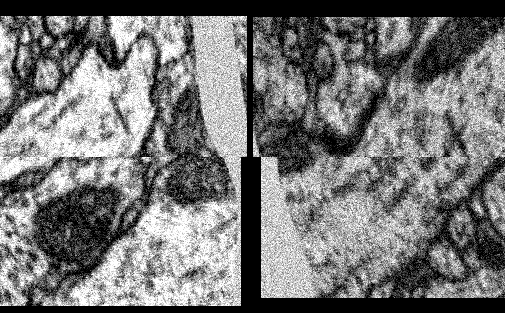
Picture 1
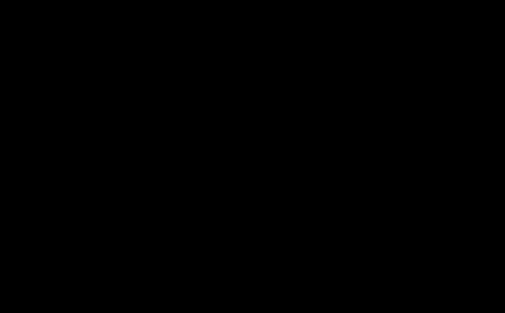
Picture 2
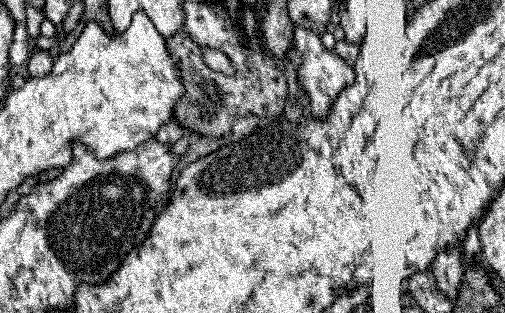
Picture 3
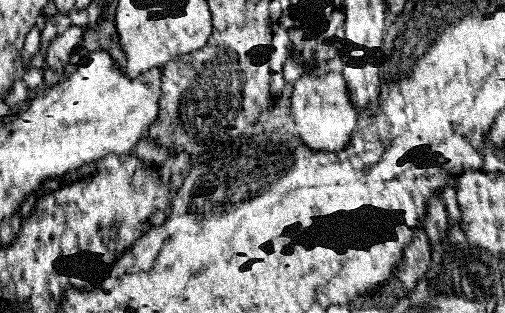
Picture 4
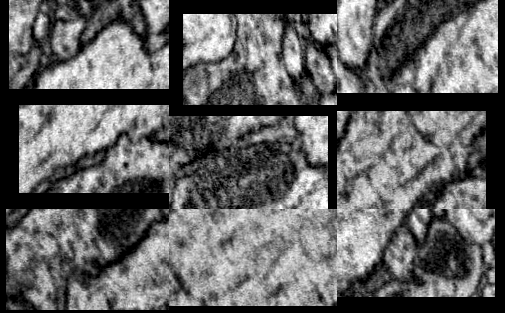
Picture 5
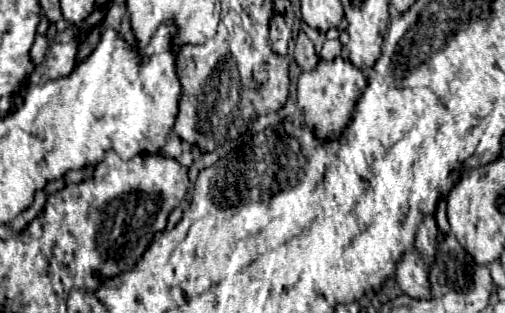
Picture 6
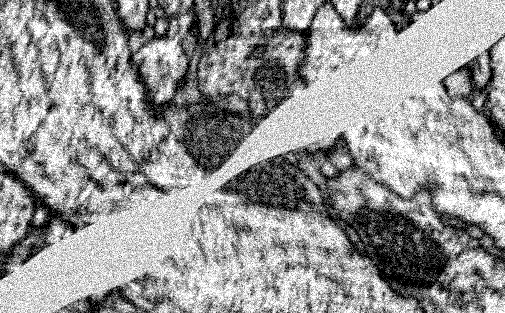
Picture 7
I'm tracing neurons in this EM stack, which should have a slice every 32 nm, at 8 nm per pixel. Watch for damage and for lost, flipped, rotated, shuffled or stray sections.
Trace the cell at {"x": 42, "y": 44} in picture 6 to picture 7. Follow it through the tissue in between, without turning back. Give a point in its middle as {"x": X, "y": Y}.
{"x": 481, "y": 73}

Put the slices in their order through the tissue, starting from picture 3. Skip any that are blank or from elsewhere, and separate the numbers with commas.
3, 7, 1, 6, 5, 4

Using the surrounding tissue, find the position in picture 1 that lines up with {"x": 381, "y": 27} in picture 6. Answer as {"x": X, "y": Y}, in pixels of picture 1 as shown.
{"x": 415, "y": 25}

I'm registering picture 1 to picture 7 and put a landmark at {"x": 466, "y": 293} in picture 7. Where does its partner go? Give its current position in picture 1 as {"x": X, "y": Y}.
{"x": 10, "y": 265}

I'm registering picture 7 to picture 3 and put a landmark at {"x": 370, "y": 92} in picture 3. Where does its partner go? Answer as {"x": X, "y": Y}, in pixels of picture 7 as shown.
{"x": 111, "y": 75}

